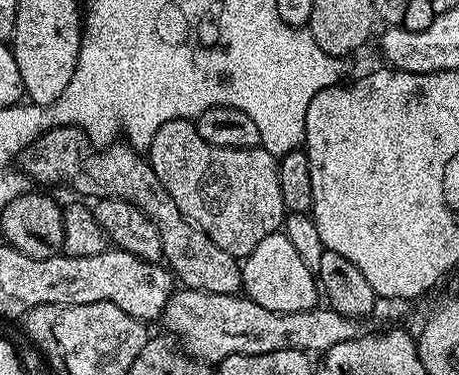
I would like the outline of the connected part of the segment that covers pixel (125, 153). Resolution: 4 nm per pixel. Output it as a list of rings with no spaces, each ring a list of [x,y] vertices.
[[[54,126],[34,140],[21,155],[19,166],[30,179],[57,186],[62,182],[89,200],[118,198],[139,208],[159,228],[163,240],[161,257],[174,279],[186,290],[202,290],[208,294],[241,294],[241,268],[238,259],[223,252],[211,236],[197,229],[179,212],[179,204],[171,200],[171,192],[159,184],[159,176],[151,168],[148,157],[124,141],[118,140],[95,152],[88,138],[76,126]]]

